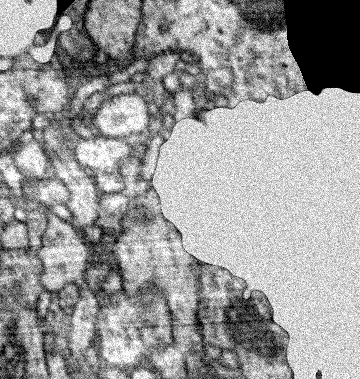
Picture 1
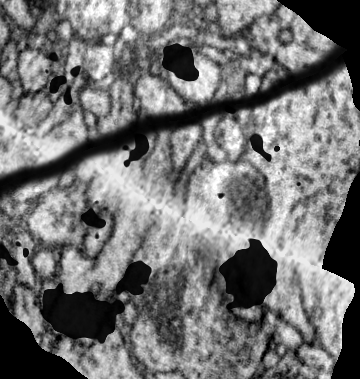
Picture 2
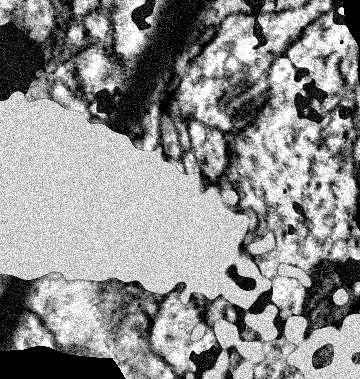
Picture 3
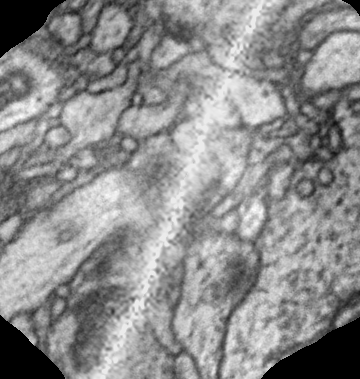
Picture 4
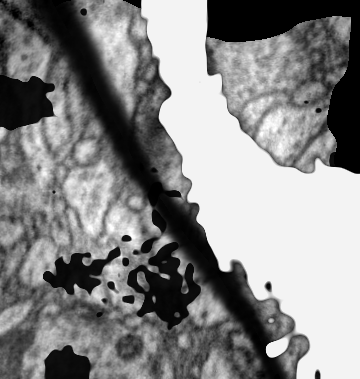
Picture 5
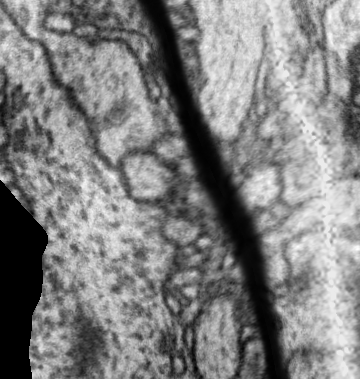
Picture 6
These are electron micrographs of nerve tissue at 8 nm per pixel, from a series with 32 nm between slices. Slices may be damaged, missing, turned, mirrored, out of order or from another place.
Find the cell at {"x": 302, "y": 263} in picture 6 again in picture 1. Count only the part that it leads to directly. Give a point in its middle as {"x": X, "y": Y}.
{"x": 30, "y": 157}

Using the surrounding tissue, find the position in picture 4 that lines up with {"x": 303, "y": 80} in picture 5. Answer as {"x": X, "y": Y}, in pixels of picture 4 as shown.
{"x": 172, "y": 375}

